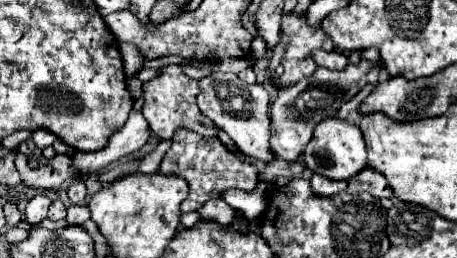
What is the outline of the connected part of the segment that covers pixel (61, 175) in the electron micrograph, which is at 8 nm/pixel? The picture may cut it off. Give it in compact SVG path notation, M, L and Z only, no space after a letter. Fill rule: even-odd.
M18 153L16 169L20 171L22 183L26 187L34 187L34 189L54 189L56 191L56 189L60 189L60 185L66 179L72 179L76 175L76 171L72 171L70 157L66 157L66 155L54 155L50 159L50 163L30 167L30 159L26 155Z

